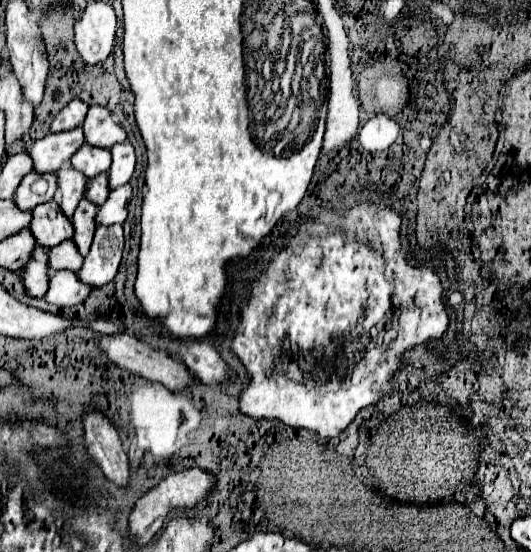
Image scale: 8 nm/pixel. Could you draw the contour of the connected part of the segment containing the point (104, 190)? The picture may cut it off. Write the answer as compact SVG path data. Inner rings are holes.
M99 174L99 176L95 176L93 180L89 180L89 184L87 184L87 198L91 200L91 202L95 202L95 204L103 204L105 200L107 200L107 196L109 196L109 192L111 192L111 188L107 186L107 174Z

